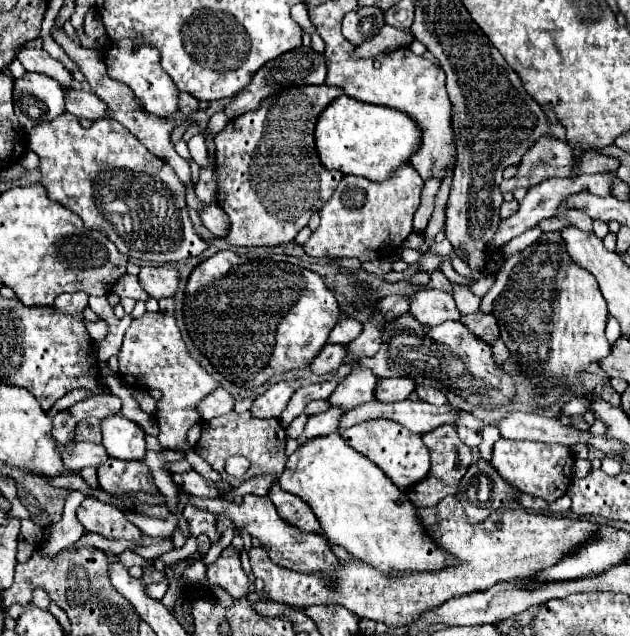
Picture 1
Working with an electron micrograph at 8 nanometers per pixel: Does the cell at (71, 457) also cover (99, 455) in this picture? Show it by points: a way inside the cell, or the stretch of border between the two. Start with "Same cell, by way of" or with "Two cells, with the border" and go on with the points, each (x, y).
Same cell, by way of (86, 457)

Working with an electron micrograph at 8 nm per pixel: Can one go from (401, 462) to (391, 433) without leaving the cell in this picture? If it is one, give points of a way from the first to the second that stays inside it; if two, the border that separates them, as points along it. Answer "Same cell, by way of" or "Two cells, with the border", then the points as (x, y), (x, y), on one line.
Same cell, by way of (393, 447)

